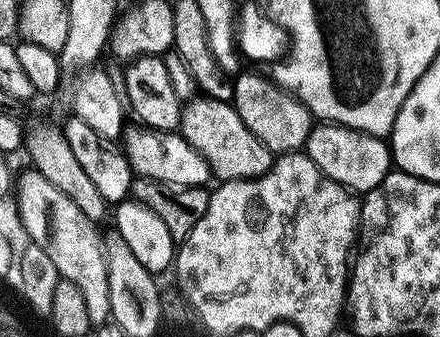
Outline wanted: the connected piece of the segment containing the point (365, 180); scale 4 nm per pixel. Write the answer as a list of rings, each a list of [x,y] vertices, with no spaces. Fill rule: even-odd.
[[[315,122],[311,126],[308,137],[306,138],[304,154],[325,175],[332,177],[332,181],[350,188],[355,193],[368,193],[372,189],[376,189],[384,181],[384,177],[390,174],[392,170],[392,152],[385,138],[370,135],[366,131],[358,131],[354,127],[346,127],[342,123]]]

